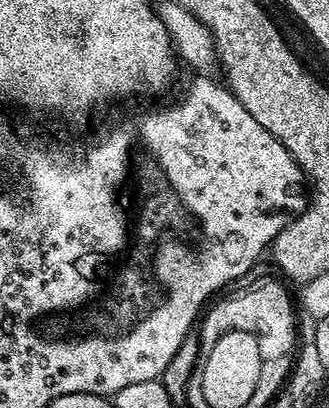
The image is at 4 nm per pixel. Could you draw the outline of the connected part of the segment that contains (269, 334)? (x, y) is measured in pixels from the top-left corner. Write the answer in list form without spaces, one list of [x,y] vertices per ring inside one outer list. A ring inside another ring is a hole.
[[[260,282],[242,294],[232,294],[229,298],[222,299],[221,302],[213,301],[207,307],[207,310],[209,309],[208,315],[206,315],[207,310],[203,315],[203,318],[205,317],[204,323],[202,323],[202,318],[198,326],[200,331],[199,353],[201,355],[208,354],[210,348],[214,348],[216,341],[226,332],[241,330],[242,332],[250,332],[254,336],[254,340],[258,340],[258,352],[261,359],[291,355],[297,345],[297,307],[294,305],[293,295],[291,298],[287,288],[283,286],[285,283],[280,282]],[[292,302],[294,307],[292,307]]]

